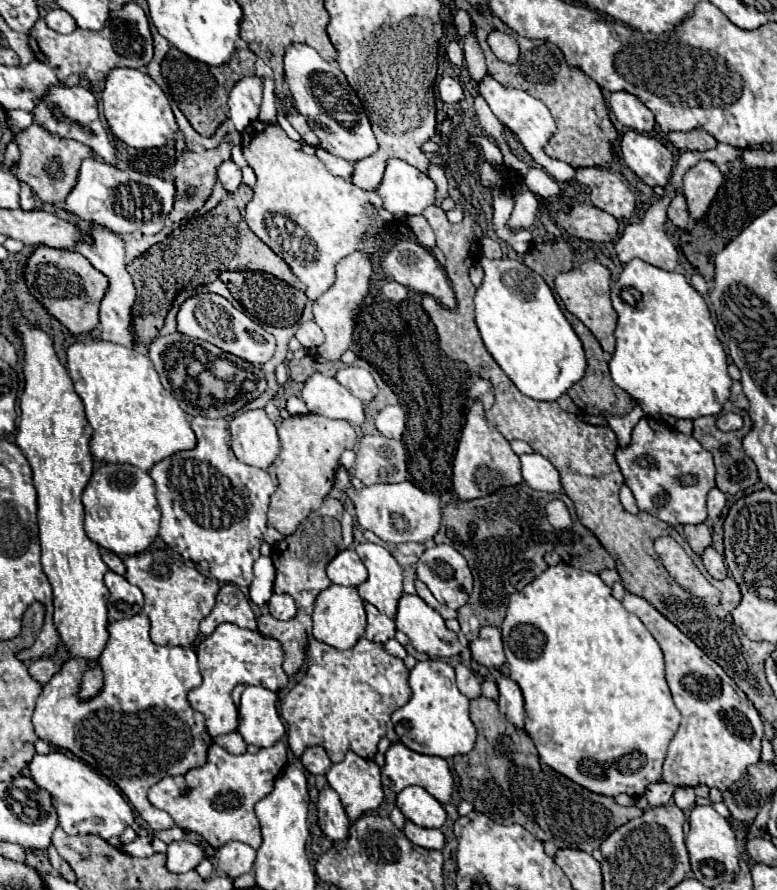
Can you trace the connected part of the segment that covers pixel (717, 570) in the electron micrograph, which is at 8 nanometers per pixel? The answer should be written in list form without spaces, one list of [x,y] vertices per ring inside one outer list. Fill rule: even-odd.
[[[706,548],[704,554],[702,554],[702,562],[708,570],[708,574],[716,580],[722,580],[728,576],[728,566],[724,562],[724,558],[714,550],[714,548]]]

